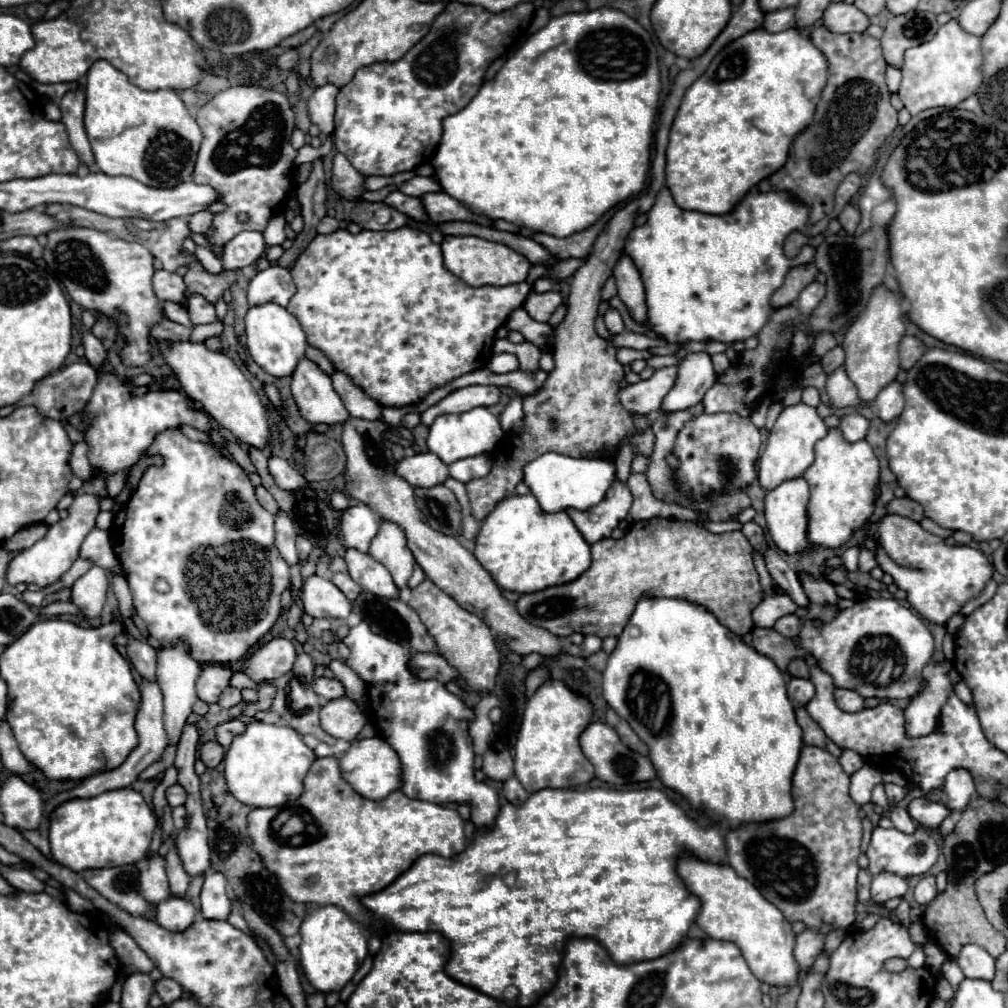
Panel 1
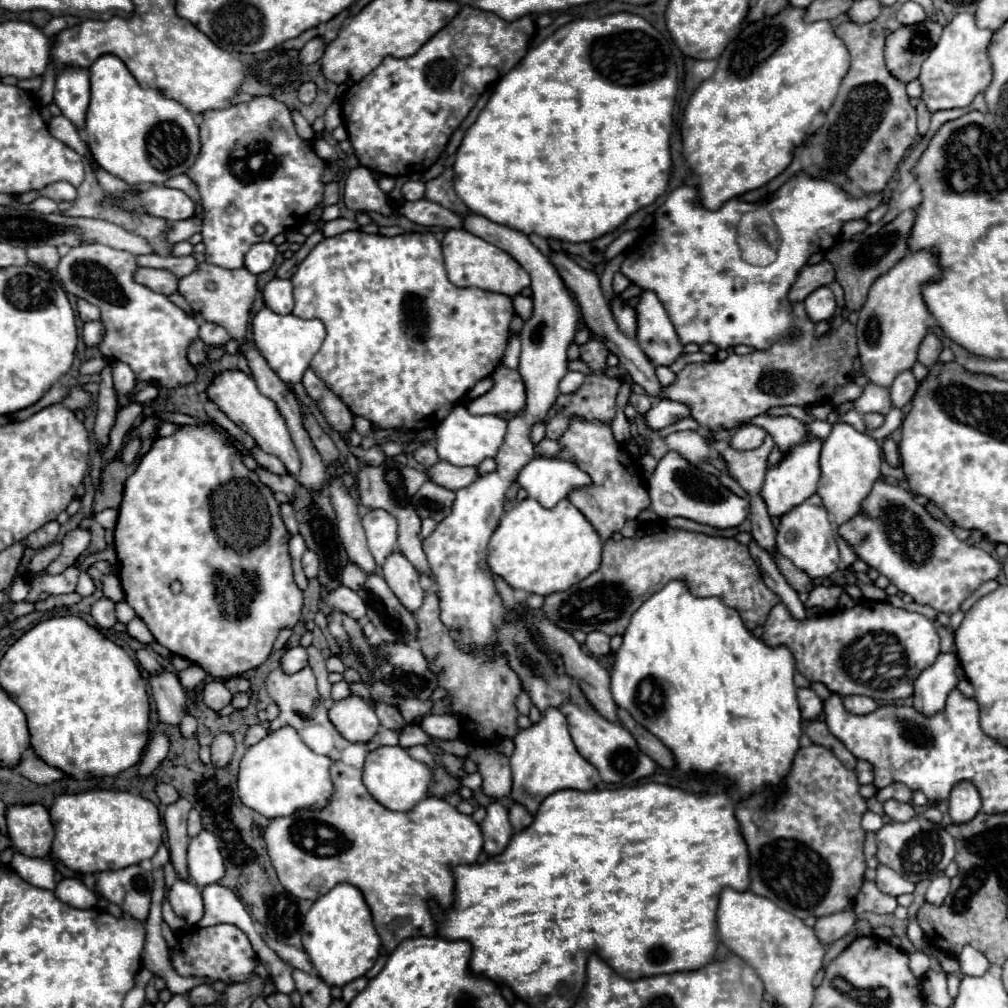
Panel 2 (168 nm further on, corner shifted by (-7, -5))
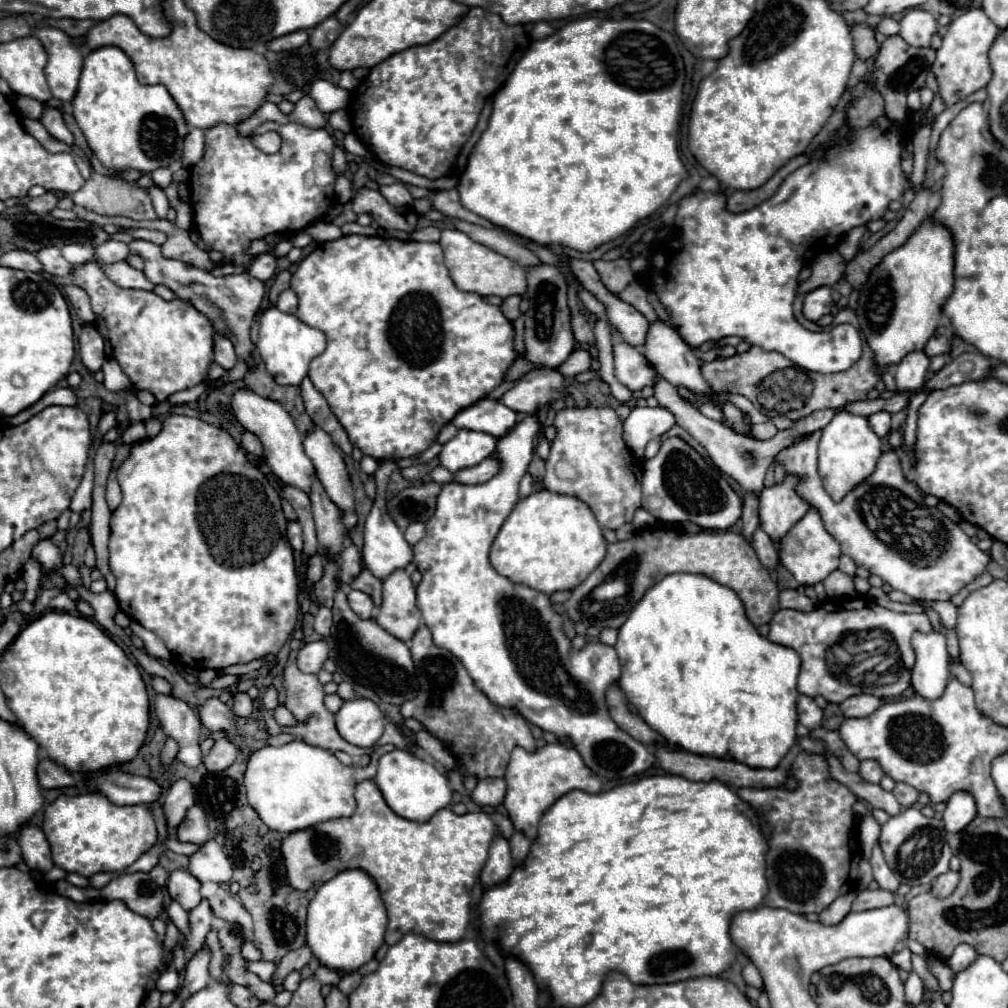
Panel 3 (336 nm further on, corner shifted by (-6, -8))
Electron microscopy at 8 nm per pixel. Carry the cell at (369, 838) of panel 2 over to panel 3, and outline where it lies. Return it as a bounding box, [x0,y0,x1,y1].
[282,781,500,945]

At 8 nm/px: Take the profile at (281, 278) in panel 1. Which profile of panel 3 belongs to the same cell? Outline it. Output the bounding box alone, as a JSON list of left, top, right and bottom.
[276,289,298,313]

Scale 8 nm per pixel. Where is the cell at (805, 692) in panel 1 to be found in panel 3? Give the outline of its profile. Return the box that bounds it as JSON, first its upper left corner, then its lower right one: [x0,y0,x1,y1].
[798,695,822,729]

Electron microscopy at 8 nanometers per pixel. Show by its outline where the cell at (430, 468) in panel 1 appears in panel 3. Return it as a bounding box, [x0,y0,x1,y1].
[454,457,500,485]

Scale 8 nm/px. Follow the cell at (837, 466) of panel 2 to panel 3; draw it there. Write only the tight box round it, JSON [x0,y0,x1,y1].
[818,409,882,501]

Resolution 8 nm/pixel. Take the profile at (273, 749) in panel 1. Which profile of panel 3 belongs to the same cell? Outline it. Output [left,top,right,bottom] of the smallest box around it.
[244,741,394,833]

